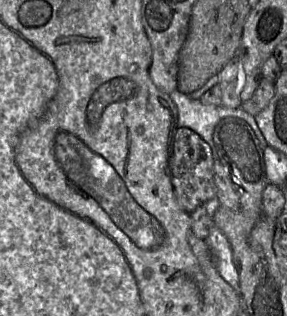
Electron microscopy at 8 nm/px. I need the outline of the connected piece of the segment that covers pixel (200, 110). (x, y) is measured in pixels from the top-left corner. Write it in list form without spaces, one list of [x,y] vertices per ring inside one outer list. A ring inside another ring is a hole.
[[[178,89],[169,95],[178,110],[178,128],[190,128],[210,146],[214,160],[219,159],[216,146],[213,141],[213,132],[219,120],[225,116],[237,116],[244,119],[253,129],[262,149],[268,144],[255,121],[255,117],[243,109],[228,109],[222,106],[204,105],[200,99],[192,99]]]

